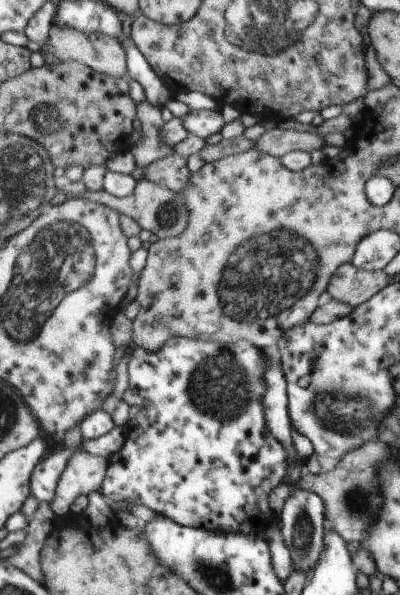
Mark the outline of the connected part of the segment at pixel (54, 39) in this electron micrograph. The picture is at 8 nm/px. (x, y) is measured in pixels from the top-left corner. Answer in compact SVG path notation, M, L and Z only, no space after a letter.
M57 22L52 25L49 39L41 44L41 52L52 54L61 61L79 60L89 65L91 69L114 78L125 77L128 70L127 50L119 38L104 33L82 32L71 26L60 26Z

